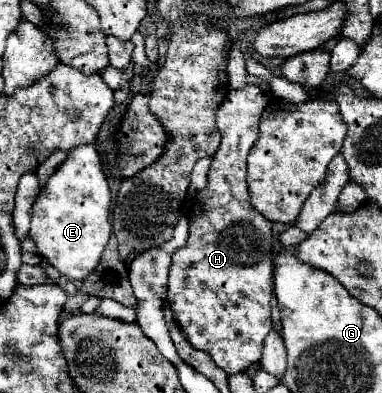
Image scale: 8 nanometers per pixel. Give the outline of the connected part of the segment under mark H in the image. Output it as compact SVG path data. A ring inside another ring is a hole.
M246 84L240 90L228 90L220 110L216 112L216 124L222 134L222 142L212 158L208 186L190 202L190 236L186 246L174 252L170 266L168 298L172 302L176 322L184 330L188 342L198 350L206 350L226 374L238 374L252 362L258 362L262 356L264 338L272 328L272 222L254 210L246 188L246 156L252 144L258 140L258 122L268 102L270 94L256 84Z

